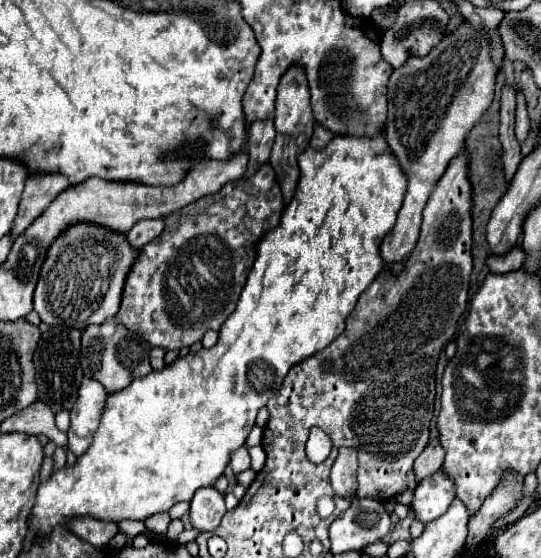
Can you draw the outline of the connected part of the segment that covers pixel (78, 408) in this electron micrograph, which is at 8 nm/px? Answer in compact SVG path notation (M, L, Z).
M82 379L78 389L78 401L70 411L70 429L66 449L80 457L92 443L92 437L100 425L108 391L96 379Z

